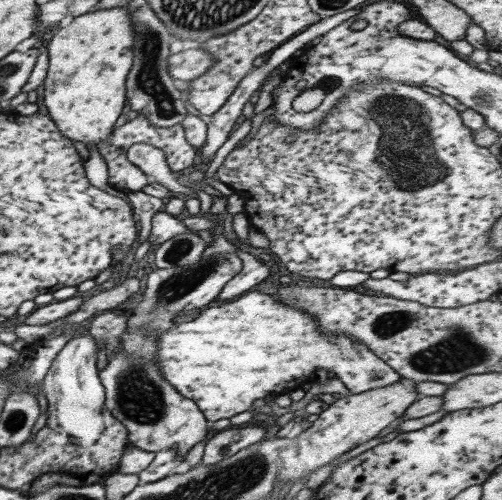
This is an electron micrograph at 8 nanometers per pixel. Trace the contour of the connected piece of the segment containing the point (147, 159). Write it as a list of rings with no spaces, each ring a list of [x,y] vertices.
[[[131,144],[126,152],[127,160],[134,164],[145,174],[145,177],[153,178],[153,182],[161,185],[173,194],[186,193],[189,198],[196,198],[195,192],[191,189],[186,189],[187,186],[183,183],[178,183],[170,172],[165,160],[165,155],[154,146],[149,144]]]

